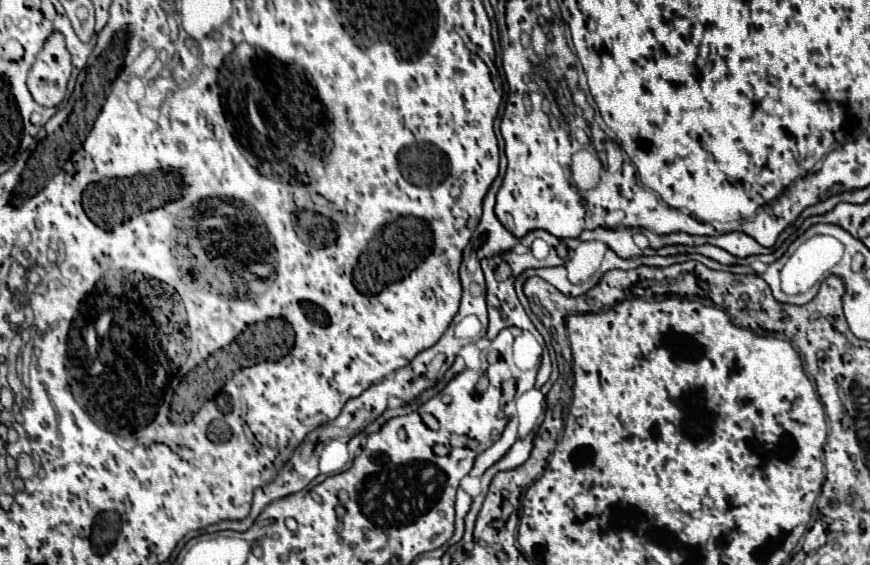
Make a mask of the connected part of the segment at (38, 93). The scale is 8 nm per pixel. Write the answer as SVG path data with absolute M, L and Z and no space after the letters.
M51 33L33 67L29 69L27 89L43 107L57 107L65 99L67 81L71 77L71 55L61 33Z

